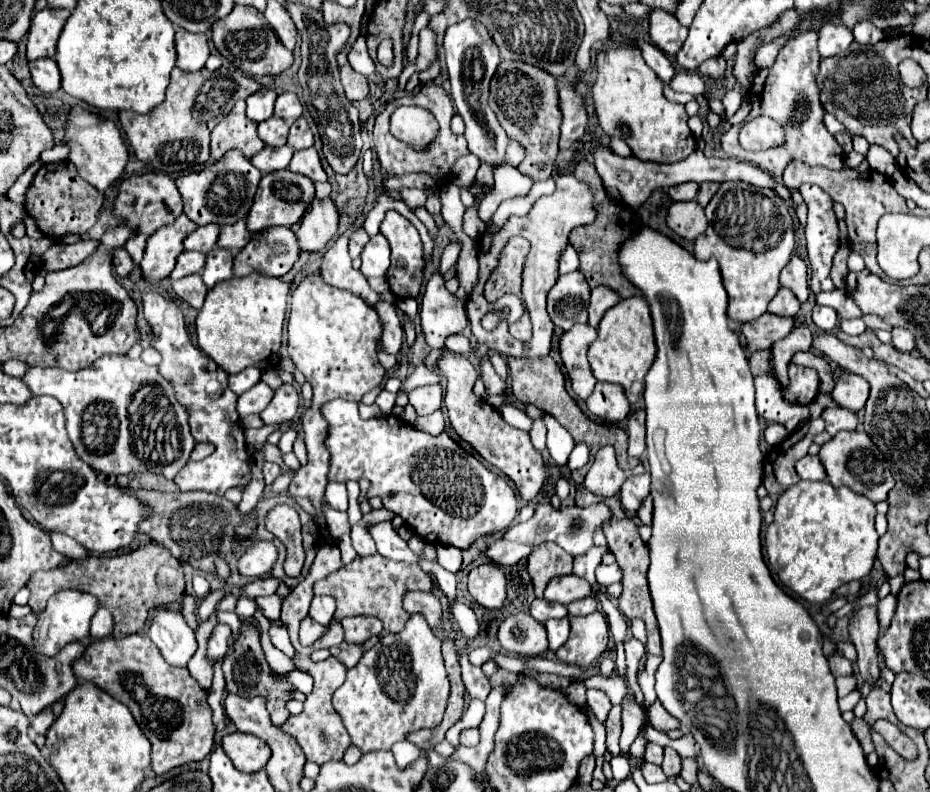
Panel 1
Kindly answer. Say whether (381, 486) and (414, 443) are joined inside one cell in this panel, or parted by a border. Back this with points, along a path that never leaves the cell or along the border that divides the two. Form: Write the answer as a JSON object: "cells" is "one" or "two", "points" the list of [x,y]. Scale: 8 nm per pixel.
{"cells":"one","points":[[397,465]]}

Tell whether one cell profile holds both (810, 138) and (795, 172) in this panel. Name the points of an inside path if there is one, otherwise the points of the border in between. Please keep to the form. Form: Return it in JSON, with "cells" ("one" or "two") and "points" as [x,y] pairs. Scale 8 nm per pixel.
{"cells":"two","points":[[782,181],[785,168],[792,159],[800,160],[805,164],[827,167],[838,171],[846,167]]}

